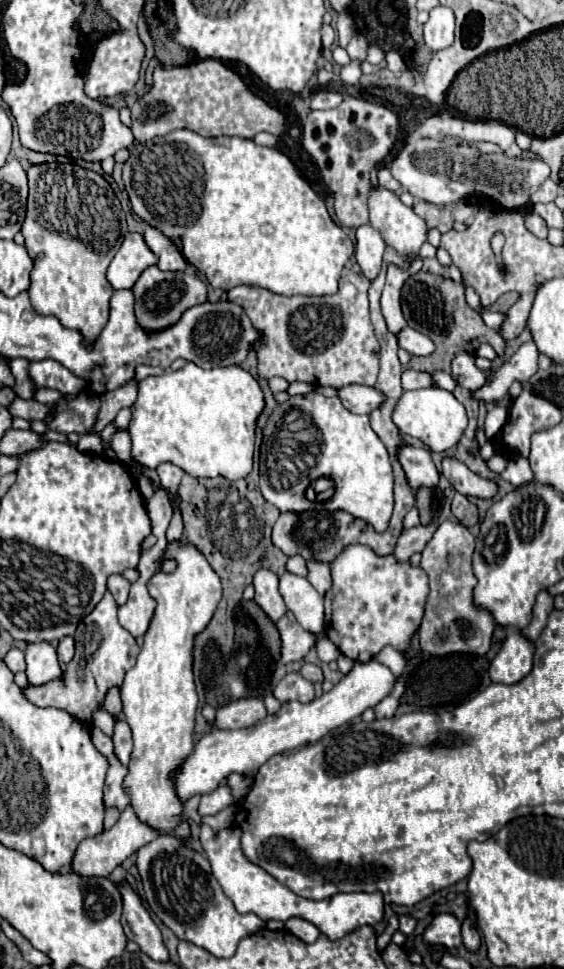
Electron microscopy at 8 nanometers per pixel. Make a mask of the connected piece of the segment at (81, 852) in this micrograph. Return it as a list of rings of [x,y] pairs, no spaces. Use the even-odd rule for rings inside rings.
[[[127,806],[123,812],[121,812],[121,818],[117,820],[117,824],[111,828],[111,830],[105,830],[101,832],[99,836],[93,836],[93,838],[85,838],[75,854],[73,854],[73,860],[69,864],[69,872],[73,874],[79,874],[79,876],[97,876],[97,878],[107,878],[115,866],[119,866],[121,862],[125,862],[125,858],[129,858],[133,852],[137,852],[143,844],[151,842],[159,832],[149,828],[147,824],[143,824],[131,806]]]

